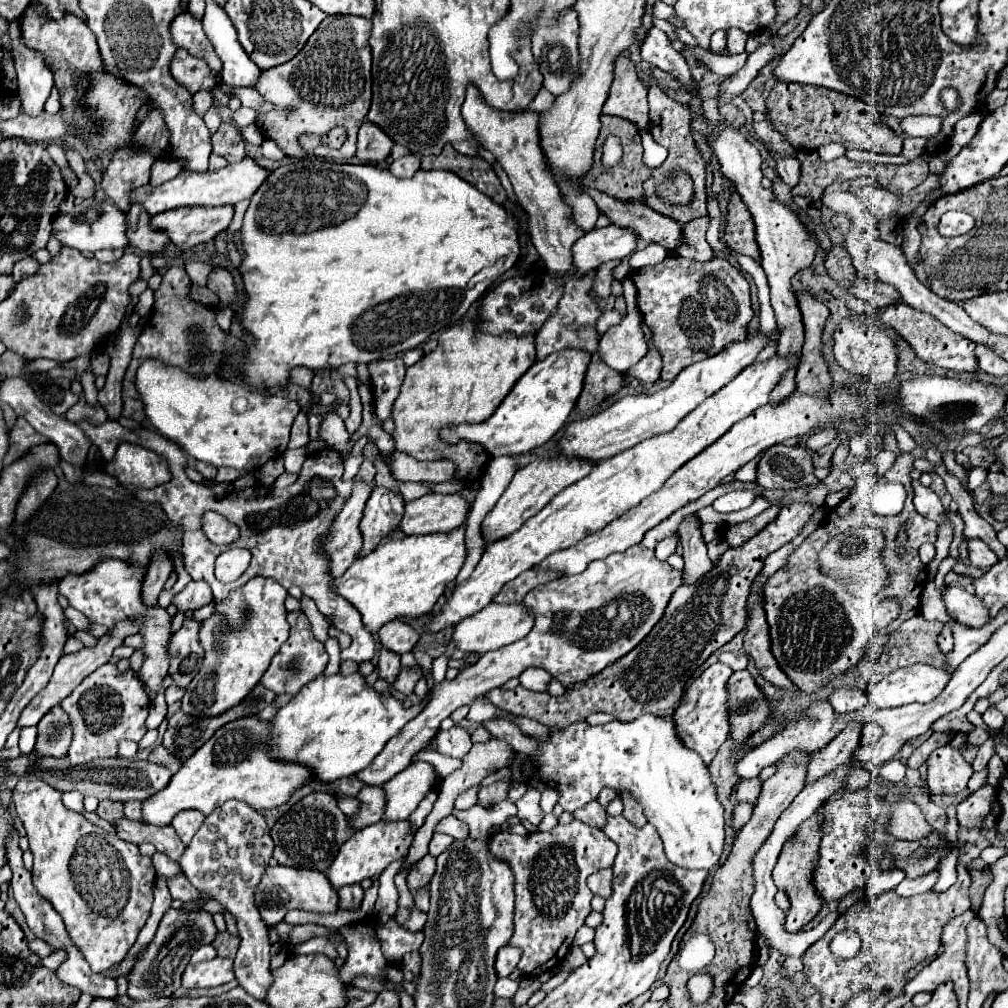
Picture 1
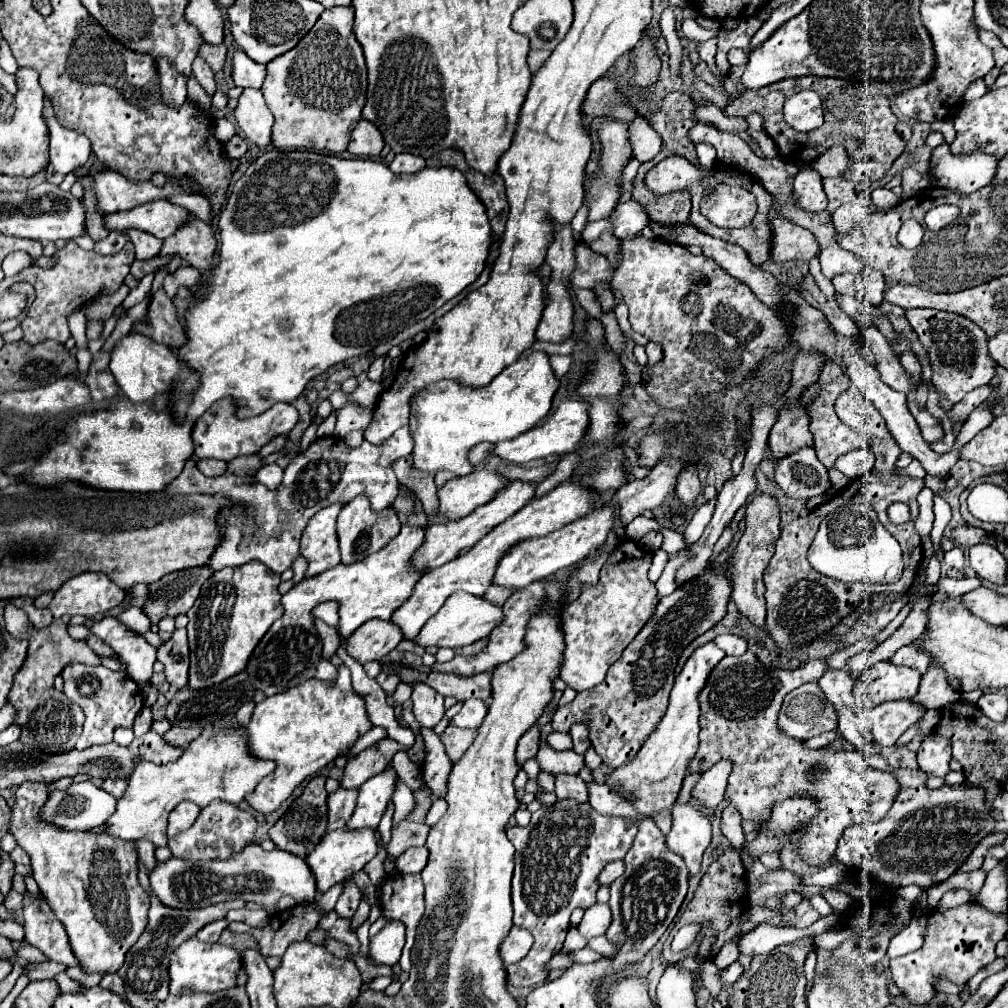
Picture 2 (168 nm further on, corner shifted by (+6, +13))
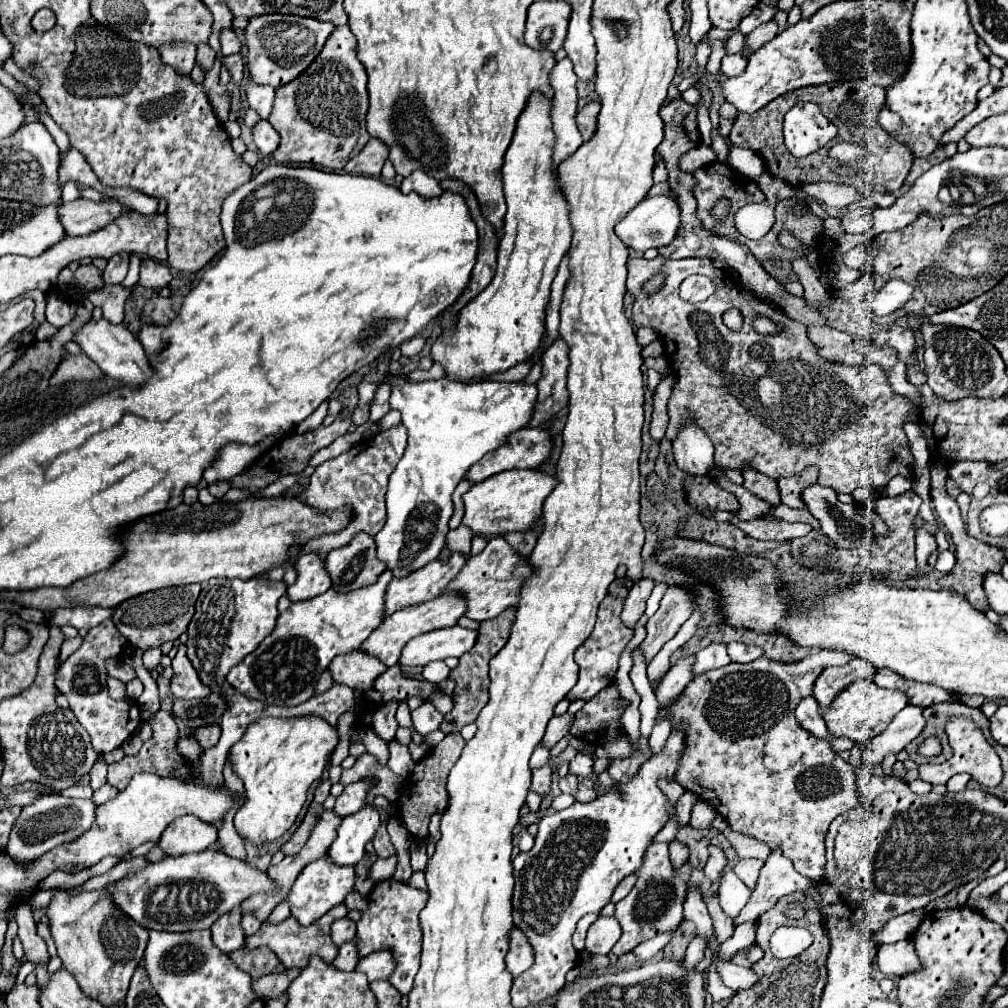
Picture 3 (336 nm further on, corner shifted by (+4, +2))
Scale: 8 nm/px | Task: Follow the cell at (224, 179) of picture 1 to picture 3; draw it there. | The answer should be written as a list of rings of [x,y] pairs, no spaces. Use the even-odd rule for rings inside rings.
[[[80,197],[72,203],[64,203],[58,209],[58,215],[66,229],[66,235],[74,237],[74,235],[88,235],[106,227],[106,223],[110,223],[110,219],[118,219],[122,211],[130,209],[118,203],[116,199],[102,199],[96,203]]]

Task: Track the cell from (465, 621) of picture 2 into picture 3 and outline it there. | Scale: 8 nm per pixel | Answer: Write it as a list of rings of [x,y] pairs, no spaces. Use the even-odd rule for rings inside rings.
[[[460,625],[418,635],[410,639],[410,643],[404,647],[400,665],[424,667],[430,661],[438,661],[446,657],[462,657],[474,647],[476,639],[478,639],[478,631]]]

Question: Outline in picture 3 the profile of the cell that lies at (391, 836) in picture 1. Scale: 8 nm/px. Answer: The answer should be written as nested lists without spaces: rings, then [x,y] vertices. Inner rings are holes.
[[[330,857],[316,859],[306,869],[302,869],[302,873],[298,875],[298,879],[294,881],[294,885],[288,893],[292,917],[296,917],[302,925],[314,923],[326,911],[330,911],[334,905],[342,903],[346,893],[350,893],[354,889],[354,879],[356,879],[354,867],[338,867],[336,863],[330,863]]]

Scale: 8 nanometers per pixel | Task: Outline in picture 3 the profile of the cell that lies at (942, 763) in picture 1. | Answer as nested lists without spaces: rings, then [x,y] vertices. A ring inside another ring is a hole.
[[[962,716],[951,717],[945,726],[948,741],[953,748],[952,759],[940,763],[940,765],[920,765],[920,779],[938,785],[938,783],[946,783],[952,775],[956,773],[970,773],[972,779],[976,779],[978,783],[984,783],[986,787],[996,787],[1002,779],[1002,767],[1000,767],[1000,759],[998,753],[994,751],[994,747],[986,741],[986,737],[982,735],[980,727],[970,718]]]

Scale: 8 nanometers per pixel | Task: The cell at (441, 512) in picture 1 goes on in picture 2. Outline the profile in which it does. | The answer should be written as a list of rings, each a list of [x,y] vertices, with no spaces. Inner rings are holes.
[[[474,470],[468,476],[452,478],[438,490],[440,514],[448,520],[460,520],[472,514],[478,506],[488,504],[510,480],[496,470]]]

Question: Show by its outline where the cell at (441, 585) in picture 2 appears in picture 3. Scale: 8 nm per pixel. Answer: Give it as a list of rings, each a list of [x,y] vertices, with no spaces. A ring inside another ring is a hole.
[[[448,591],[448,593],[442,593],[442,595],[438,595],[438,597],[434,597],[434,599],[426,601],[426,603],[418,603],[414,607],[406,607],[406,611],[396,611],[394,615],[388,615],[382,621],[382,625],[370,635],[370,639],[366,639],[360,645],[360,649],[370,653],[370,655],[376,655],[380,661],[384,661],[388,667],[392,667],[392,665],[398,663],[402,649],[406,647],[406,643],[412,637],[418,637],[422,633],[454,625],[466,613],[466,607],[468,607],[468,599],[462,597],[460,591]]]

